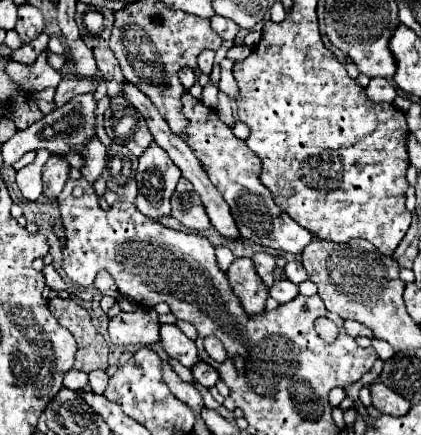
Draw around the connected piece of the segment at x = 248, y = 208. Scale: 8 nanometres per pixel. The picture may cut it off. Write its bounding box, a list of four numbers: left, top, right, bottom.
[182,93,316,253]

